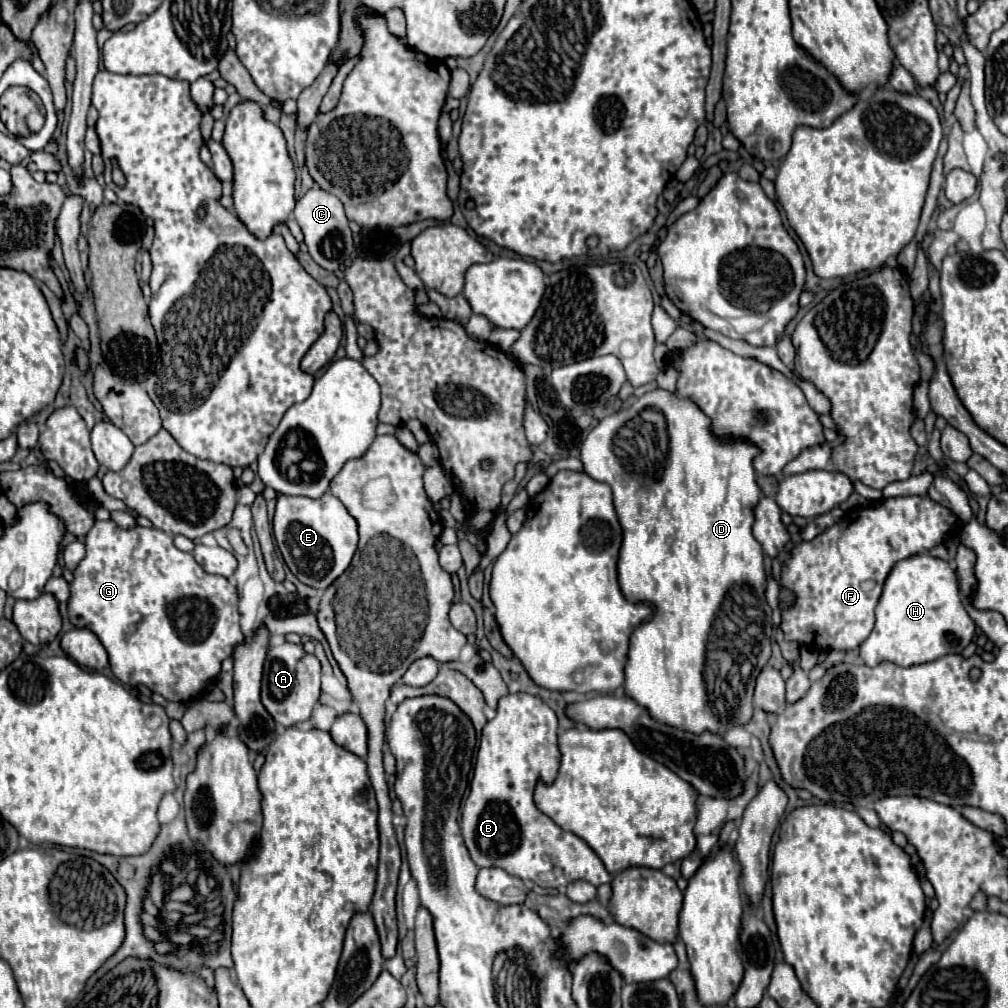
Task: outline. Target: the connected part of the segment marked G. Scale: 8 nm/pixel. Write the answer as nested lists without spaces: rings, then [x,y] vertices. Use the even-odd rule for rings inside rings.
[[[97,520],[93,524],[93,528],[87,532],[85,536],[85,558],[77,564],[77,568],[73,570],[73,580],[69,582],[69,602],[67,602],[67,612],[69,612],[69,620],[75,628],[89,628],[105,646],[107,654],[109,654],[109,664],[113,674],[129,686],[137,686],[143,684],[147,686],[151,692],[161,694],[165,700],[173,700],[173,702],[189,702],[195,698],[203,696],[203,690],[207,688],[207,684],[221,672],[221,662],[225,658],[231,656],[233,646],[243,642],[243,632],[239,628],[239,612],[237,612],[237,588],[231,586],[227,582],[227,578],[223,576],[215,576],[215,574],[207,574],[191,554],[181,552],[173,546],[173,536],[157,530],[157,528],[143,528],[143,526],[133,526],[133,528],[121,528],[117,526],[113,520]]]

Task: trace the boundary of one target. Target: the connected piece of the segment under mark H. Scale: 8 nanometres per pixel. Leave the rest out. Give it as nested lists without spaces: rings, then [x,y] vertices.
[[[931,554],[909,556],[891,568],[875,618],[873,632],[861,644],[861,660],[867,666],[893,662],[907,668],[933,662],[945,654],[961,654],[975,634],[975,622],[959,598],[955,570],[949,562]]]

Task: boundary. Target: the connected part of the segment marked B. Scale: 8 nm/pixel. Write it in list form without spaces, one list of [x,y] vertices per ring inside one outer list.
[[[525,692],[503,696],[497,704],[497,716],[481,732],[471,792],[461,814],[461,834],[479,868],[497,866],[541,888],[565,888],[573,880],[587,880],[593,886],[611,882],[601,858],[579,836],[561,830],[533,804],[537,780],[553,782],[557,768],[555,712],[541,698]]]

